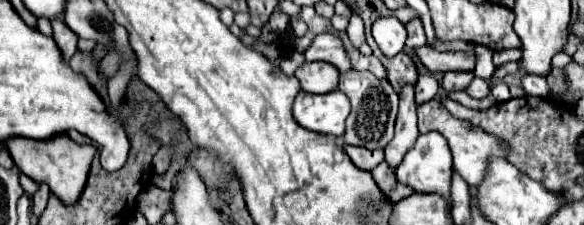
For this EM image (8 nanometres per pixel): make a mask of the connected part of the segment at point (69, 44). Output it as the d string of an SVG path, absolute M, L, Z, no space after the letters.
M53 18L51 28L53 28L53 38L63 52L63 58L69 60L71 54L77 50L77 34L73 34L73 30L69 30L69 26L65 26L63 18Z

